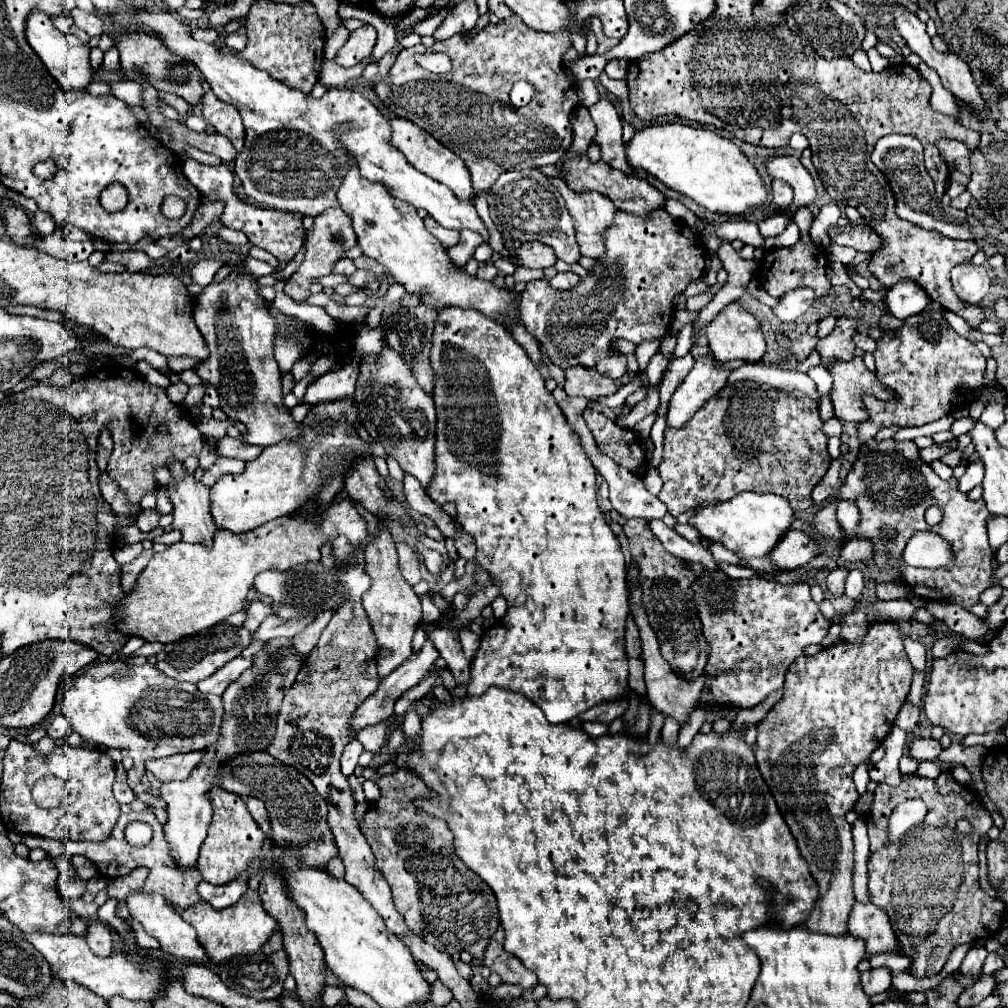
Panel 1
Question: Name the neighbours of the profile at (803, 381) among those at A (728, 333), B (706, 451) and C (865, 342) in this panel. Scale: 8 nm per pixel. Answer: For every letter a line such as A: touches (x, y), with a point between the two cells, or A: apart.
A: touches (753, 363)
B: touches (775, 389)
C: apart

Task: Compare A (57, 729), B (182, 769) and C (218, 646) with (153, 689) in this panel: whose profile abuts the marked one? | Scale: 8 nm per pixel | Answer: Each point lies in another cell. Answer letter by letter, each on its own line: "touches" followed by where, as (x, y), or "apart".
A: touches (68, 721)
B: touches (171, 755)
C: touches (170, 676)

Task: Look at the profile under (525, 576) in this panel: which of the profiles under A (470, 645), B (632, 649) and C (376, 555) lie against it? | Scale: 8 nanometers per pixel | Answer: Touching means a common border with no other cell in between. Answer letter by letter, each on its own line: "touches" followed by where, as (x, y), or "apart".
A: touches (478, 648)
B: touches (624, 637)
C: apart

